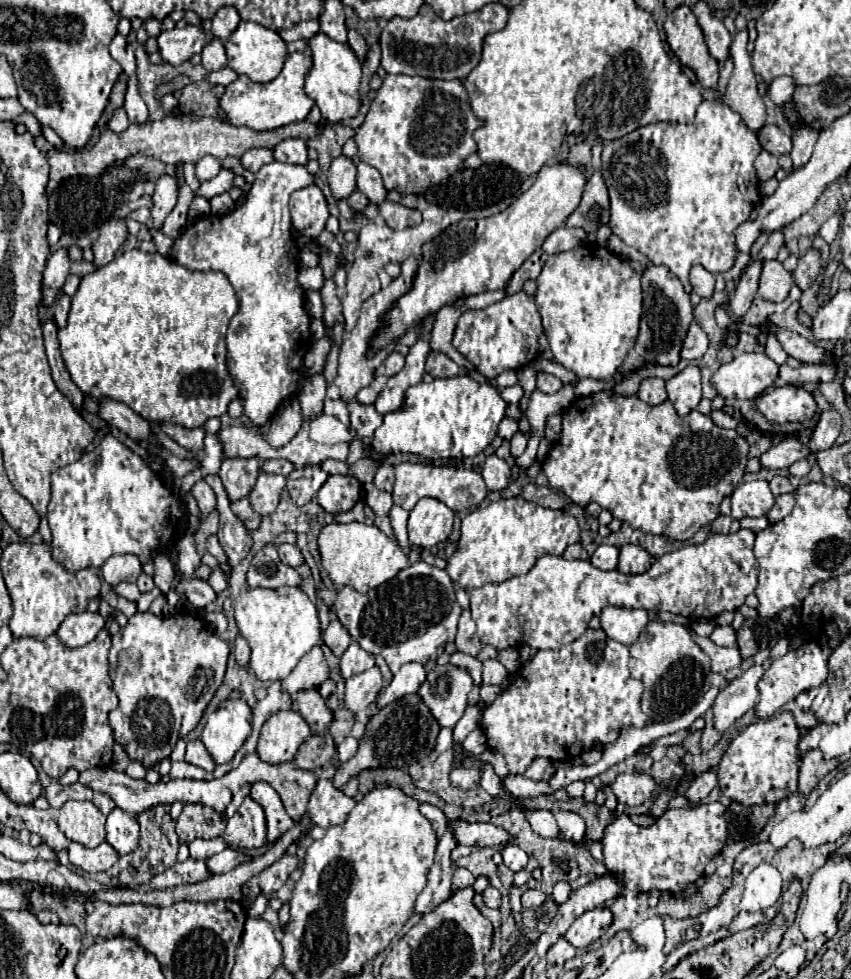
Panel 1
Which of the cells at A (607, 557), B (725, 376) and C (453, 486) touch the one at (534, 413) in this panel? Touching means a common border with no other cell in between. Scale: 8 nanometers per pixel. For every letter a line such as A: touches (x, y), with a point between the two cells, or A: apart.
A: apart
B: apart
C: apart

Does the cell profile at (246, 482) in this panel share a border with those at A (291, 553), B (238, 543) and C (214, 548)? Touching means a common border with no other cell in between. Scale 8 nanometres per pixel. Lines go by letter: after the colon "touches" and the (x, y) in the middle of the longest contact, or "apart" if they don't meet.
A: apart
B: touches (224, 488)
C: apart

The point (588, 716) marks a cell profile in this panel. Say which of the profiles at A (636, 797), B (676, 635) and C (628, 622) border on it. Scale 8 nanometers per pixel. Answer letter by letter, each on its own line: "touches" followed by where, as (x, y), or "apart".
A: apart
B: touches (641, 683)
C: touches (613, 639)

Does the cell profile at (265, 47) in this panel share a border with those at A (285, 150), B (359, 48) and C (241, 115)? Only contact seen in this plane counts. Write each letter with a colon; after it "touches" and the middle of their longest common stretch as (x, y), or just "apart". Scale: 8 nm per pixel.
A: apart
B: apart
C: touches (268, 81)

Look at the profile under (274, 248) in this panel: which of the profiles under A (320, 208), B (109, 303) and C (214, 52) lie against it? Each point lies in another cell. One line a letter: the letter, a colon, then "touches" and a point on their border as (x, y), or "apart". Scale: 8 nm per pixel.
A: touches (289, 198)
B: touches (229, 320)
C: apart

